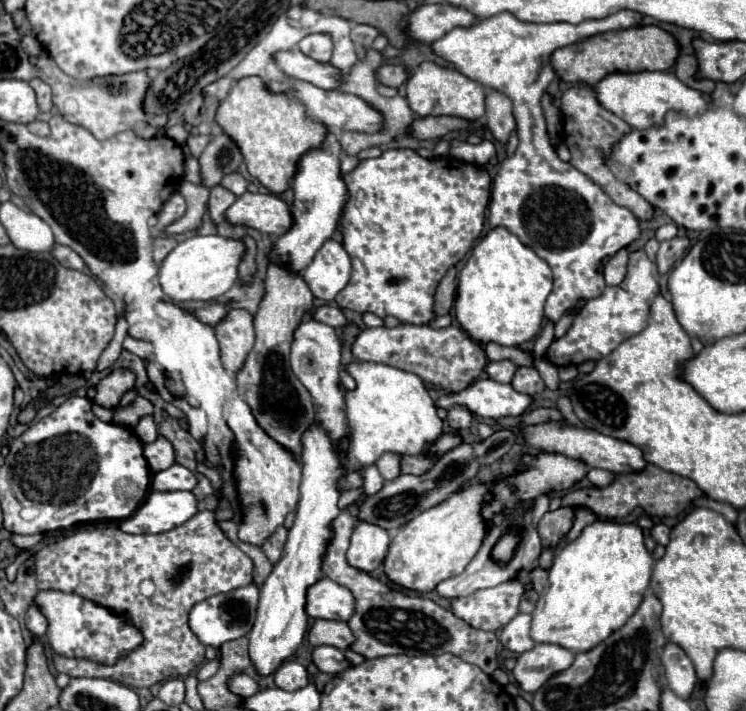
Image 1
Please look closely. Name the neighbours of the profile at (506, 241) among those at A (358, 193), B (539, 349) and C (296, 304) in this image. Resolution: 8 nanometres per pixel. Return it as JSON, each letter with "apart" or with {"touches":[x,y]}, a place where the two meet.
{"A":{"touches":[474,244]},"B":{"touches":[539,331]},"C":"apart"}

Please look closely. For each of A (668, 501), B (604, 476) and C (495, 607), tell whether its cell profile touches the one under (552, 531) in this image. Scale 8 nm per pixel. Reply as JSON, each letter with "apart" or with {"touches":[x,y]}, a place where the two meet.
{"A":{"touches":[568,507]},"B":"apart","C":"apart"}

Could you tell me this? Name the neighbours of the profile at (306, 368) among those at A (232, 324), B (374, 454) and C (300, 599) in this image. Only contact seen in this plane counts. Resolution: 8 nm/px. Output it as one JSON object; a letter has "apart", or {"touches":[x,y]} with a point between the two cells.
{"A":"apart","B":{"touches":[345,414]},"C":{"touches":[328,433]}}

